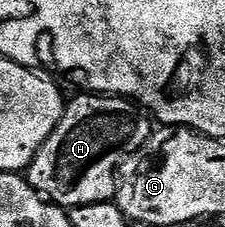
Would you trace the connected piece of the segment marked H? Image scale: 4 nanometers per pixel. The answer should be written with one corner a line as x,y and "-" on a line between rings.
81,93
74,97
77,98
74,101
72,98
66,104
65,114
59,119
55,131
51,131
47,143
43,143
27,170
28,183
36,193
69,211
78,205
112,202
117,195
117,174
121,164
129,154
145,146
151,132
150,118
134,102
124,97
100,93

